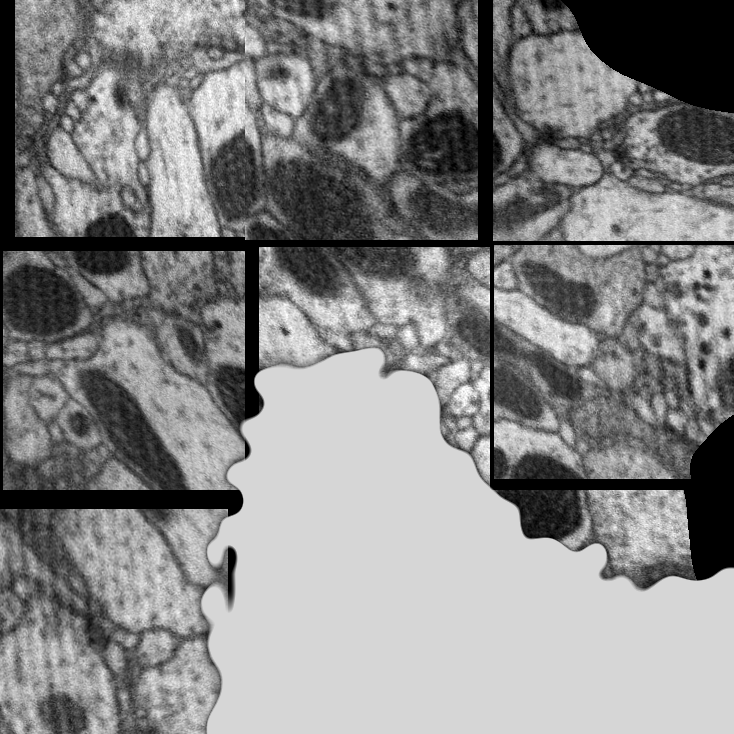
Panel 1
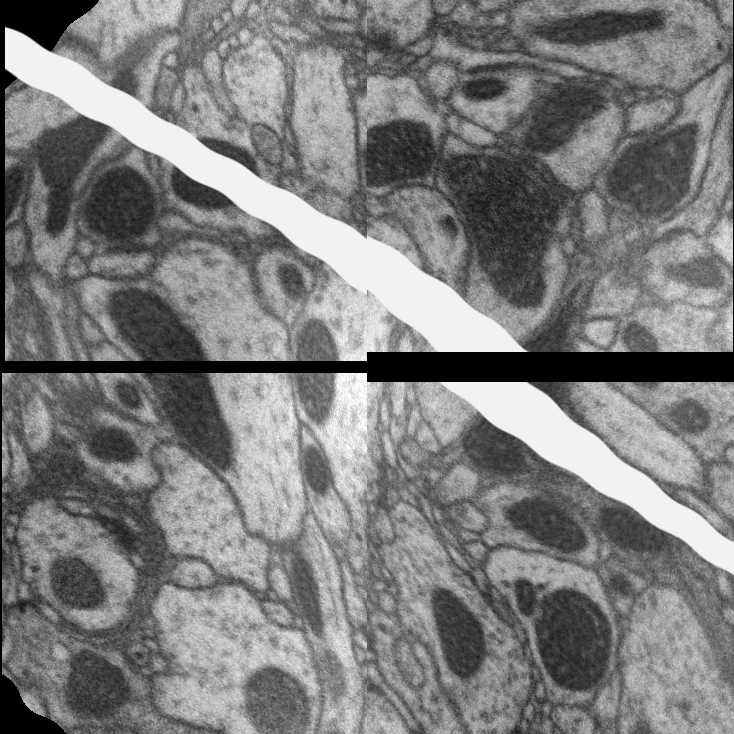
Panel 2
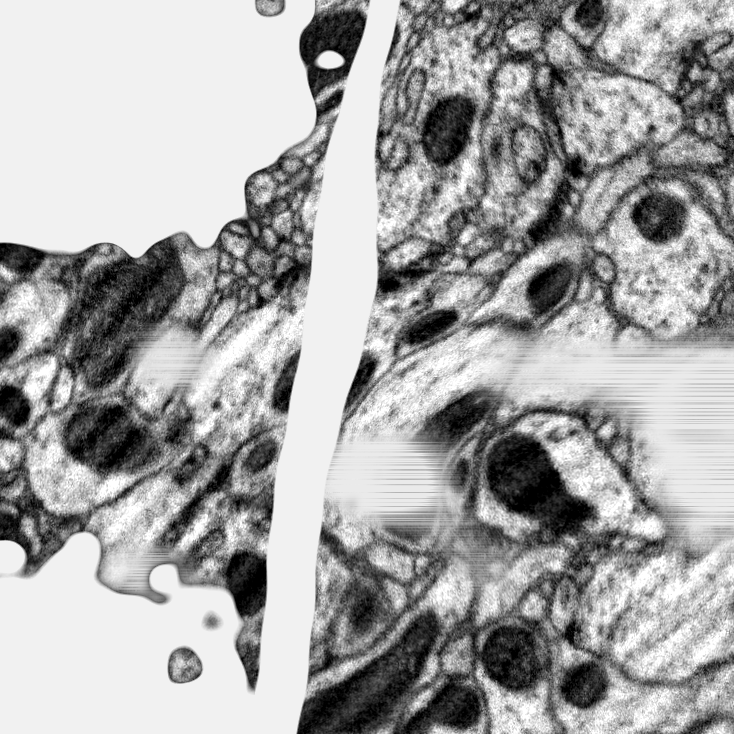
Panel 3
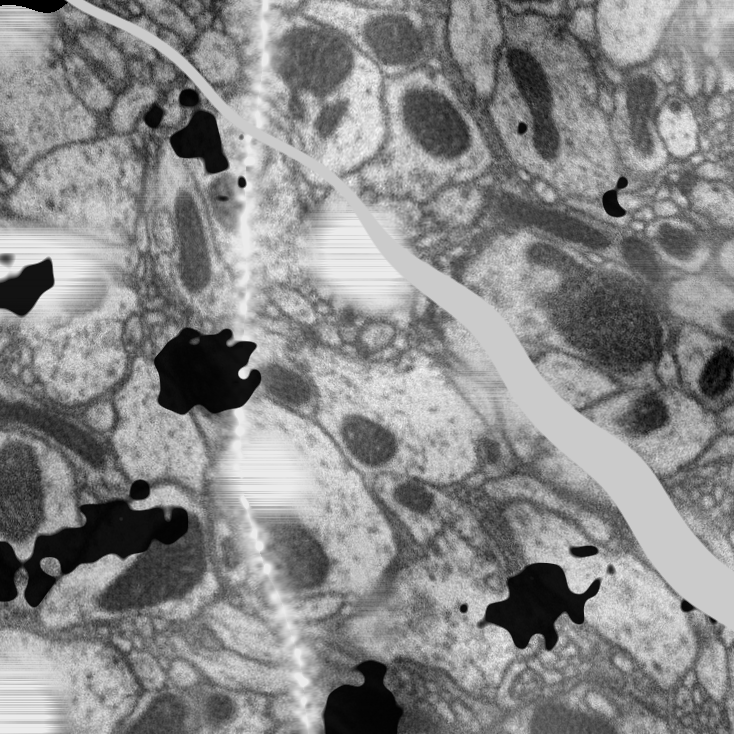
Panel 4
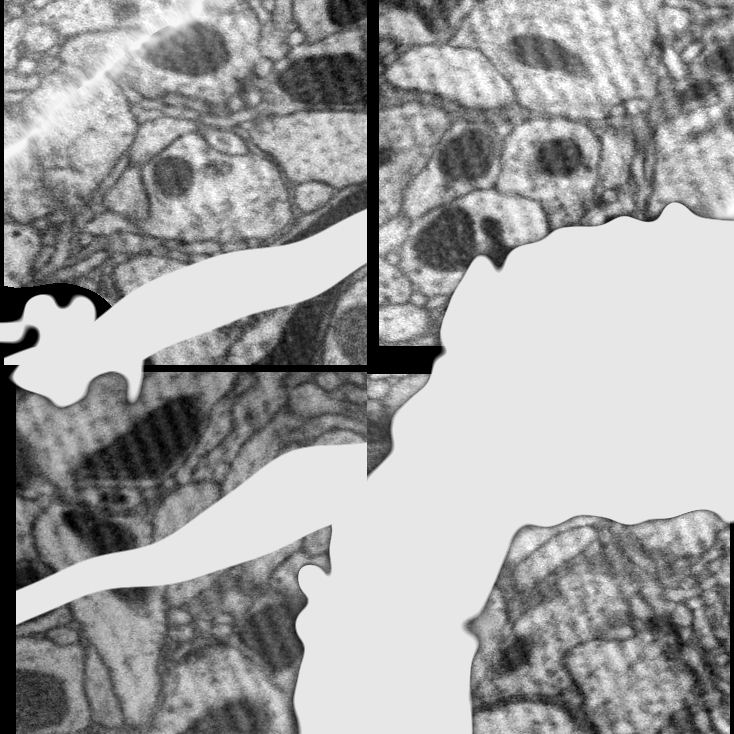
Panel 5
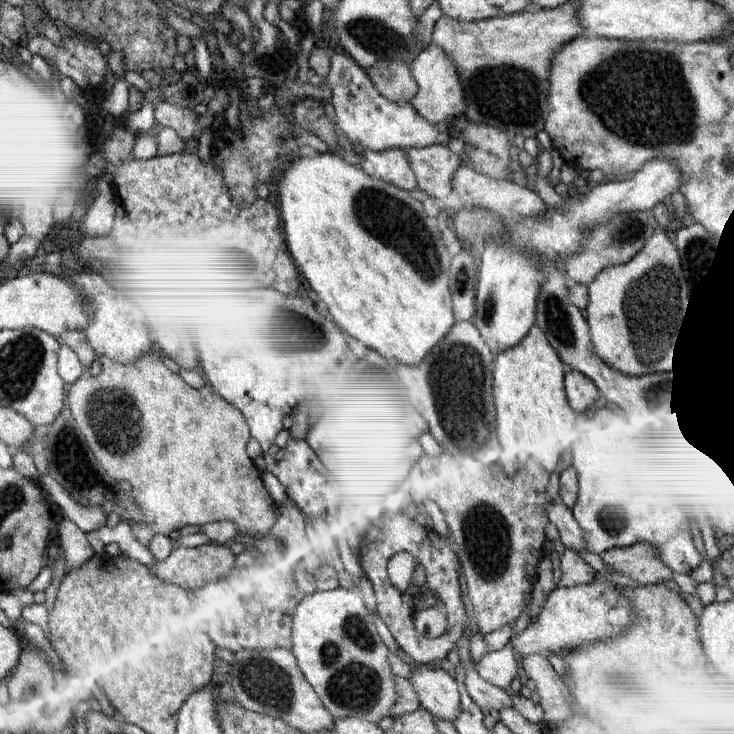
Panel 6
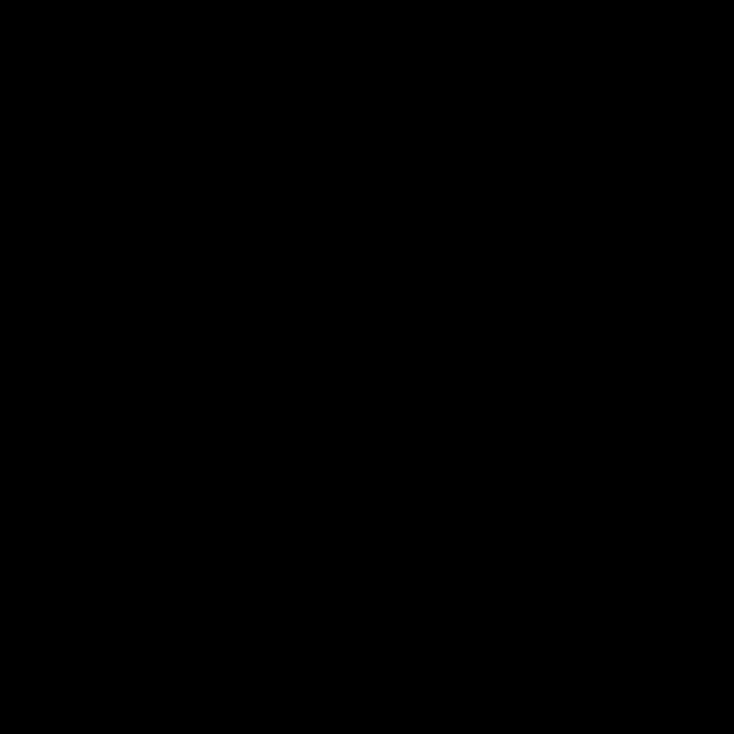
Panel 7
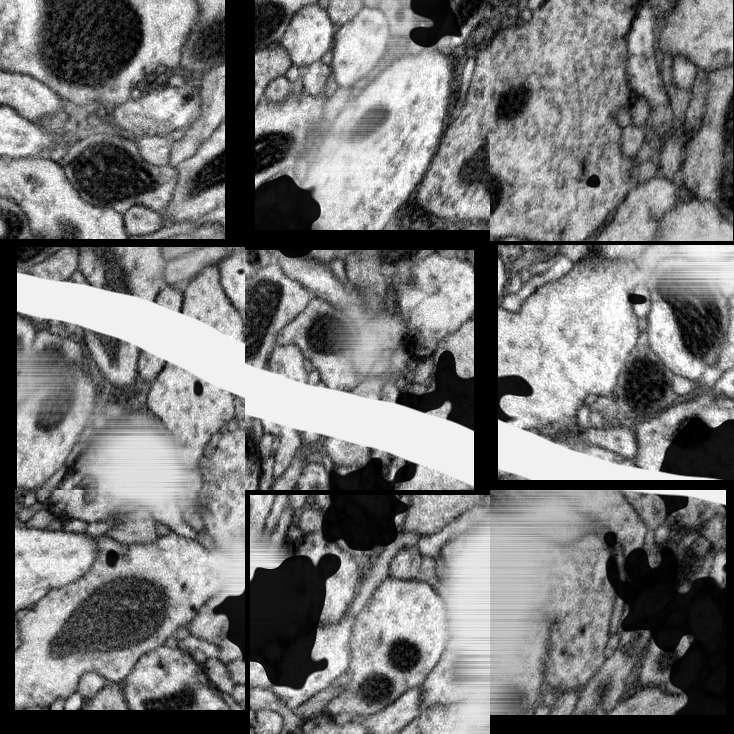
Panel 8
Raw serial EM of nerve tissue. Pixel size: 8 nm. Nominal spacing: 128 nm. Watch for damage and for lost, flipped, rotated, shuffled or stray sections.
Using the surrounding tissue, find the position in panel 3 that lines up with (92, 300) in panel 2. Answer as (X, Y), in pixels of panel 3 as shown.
(430, 541)

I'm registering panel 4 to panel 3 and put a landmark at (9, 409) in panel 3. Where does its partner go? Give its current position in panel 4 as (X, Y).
(713, 383)

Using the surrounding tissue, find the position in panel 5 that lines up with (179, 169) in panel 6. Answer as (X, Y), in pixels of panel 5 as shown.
(633, 612)

